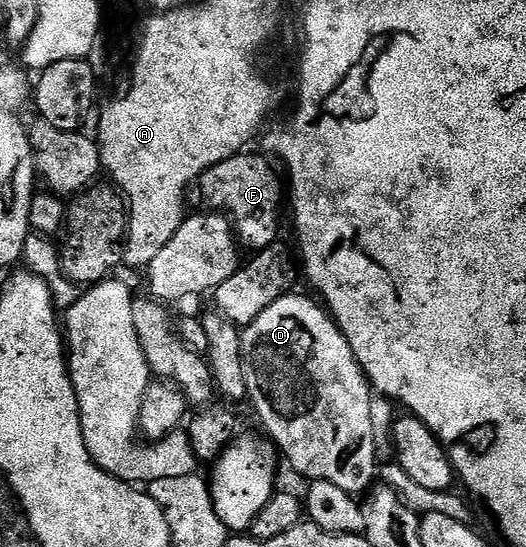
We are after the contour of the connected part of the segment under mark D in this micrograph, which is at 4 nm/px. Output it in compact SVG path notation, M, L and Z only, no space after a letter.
M286 294L282 298L278 298L274 302L274 306L266 306L266 310L262 310L262 314L258 314L258 318L254 318L254 322L250 322L250 326L243 329L240 341L244 347L244 373L250 389L250 404L256 407L256 412L260 415L261 422L264 423L265 430L263 429L263 431L267 437L282 453L283 459L284 456L288 459L289 466L298 475L305 476L305 481L326 480L334 482L336 486L341 486L342 490L346 490L351 496L359 497L361 494L367 493L378 480L378 459L376 457L373 423L370 418L370 404L374 389L369 384L367 376L364 375L362 366L356 361L356 355L350 342L336 325L335 320L332 319L327 307L315 299L312 301L308 296L292 295Z

